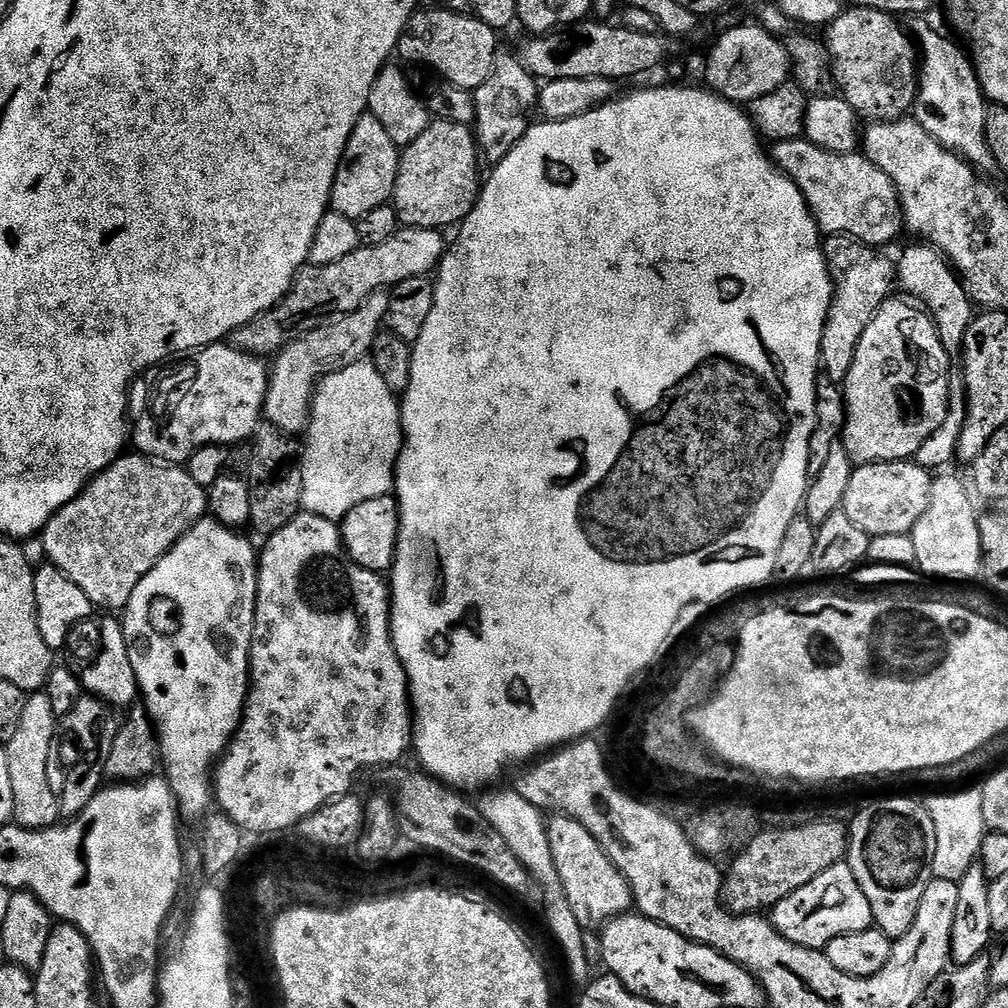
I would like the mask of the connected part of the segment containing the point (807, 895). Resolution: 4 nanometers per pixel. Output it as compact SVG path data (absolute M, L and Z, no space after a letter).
M847 862L822 870L814 882L806 882L802 890L794 890L794 894L782 898L770 909L770 919L782 938L817 950L823 950L834 938L842 938L842 934L858 934L873 927L870 902L862 894L862 886L858 886L858 878L854 878L854 870L850 870Z

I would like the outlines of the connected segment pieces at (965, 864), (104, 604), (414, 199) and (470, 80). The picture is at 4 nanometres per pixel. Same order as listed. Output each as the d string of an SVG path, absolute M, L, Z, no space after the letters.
M965 787L963 790L952 790L949 796L932 796L926 800L930 818L934 818L934 834L936 849L934 850L934 866L932 875L937 880L959 881L972 864L977 863L985 834L982 818L982 794L980 788Z
M139 454L121 455L120 459L115 460L106 470L102 470L95 476L92 481L87 484L66 506L62 506L62 510L58 510L58 514L54 514L50 518L50 522L45 526L42 533L44 541L44 554L51 563L57 568L61 568L70 578L70 582L74 582L74 586L82 586L82 590L86 594L86 598L90 598L90 602L97 609L100 608L117 608L123 610L127 608L130 598L134 594L134 590L142 578L146 578L146 574L150 574L150 570L154 570L154 566L161 560L181 540L198 521L205 519L208 509L208 494L202 487L198 486L198 482L194 482L194 478L190 478L187 467L179 464L162 464L154 460L149 460L146 456Z
M433 119L414 142L399 153L395 165L396 181L390 184L392 190L392 209L398 214L401 225L406 228L435 228L448 230L448 227L458 226L474 210L476 200L480 197L482 175L480 176L482 157L480 148L476 145L476 133L469 125L458 122L446 122Z
M435 6L426 8L416 11L408 19L408 25L400 35L398 56L412 64L420 63L433 68L441 76L441 81L459 88L475 90L482 86L490 74L490 66L494 66L498 51L497 29L490 27L475 14L464 16L463 11L450 12Z

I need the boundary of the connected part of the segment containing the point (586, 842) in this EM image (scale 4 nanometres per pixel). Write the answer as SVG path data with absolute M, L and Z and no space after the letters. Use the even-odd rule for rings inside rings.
M563 814L553 815L547 821L547 826L550 854L554 854L558 878L562 878L562 886L566 890L570 910L574 910L574 918L578 918L584 929L599 930L614 918L631 913L634 905L628 882L610 862L602 846L594 842L590 830Z

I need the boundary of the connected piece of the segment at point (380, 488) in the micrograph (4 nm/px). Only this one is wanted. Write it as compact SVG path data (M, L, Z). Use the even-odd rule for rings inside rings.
M368 358L354 362L334 374L330 374L317 384L316 395L312 397L312 415L308 418L306 429L308 441L305 442L304 448L302 444L302 459L300 460L300 469L302 470L302 498L300 503L303 511L312 512L315 516L339 522L343 520L346 514L350 514L350 510L354 510L354 506L358 506L361 502L370 502L370 498L382 498L395 489L396 463L400 457L400 451L404 449L404 426L400 422L401 407L402 404L397 393L392 392L390 386L386 386L386 382L382 382L382 374L378 374L378 370L372 365L371 359Z

